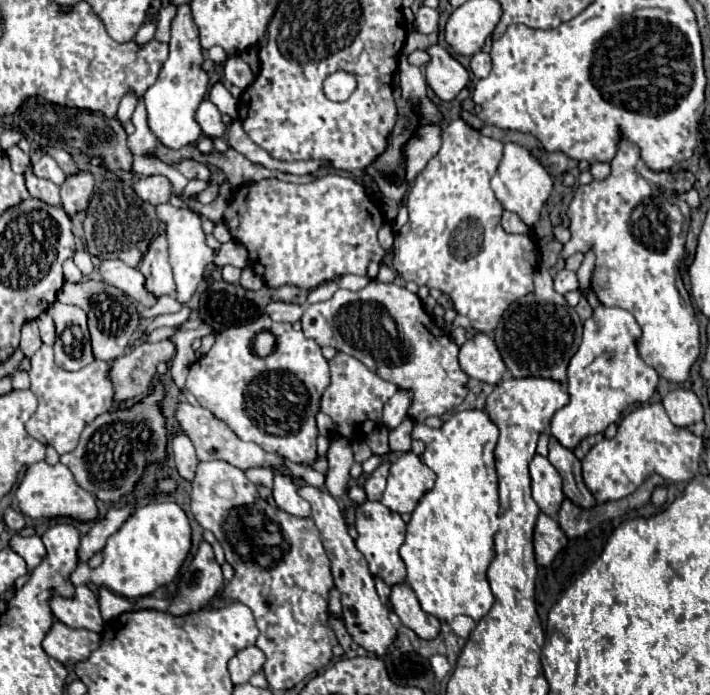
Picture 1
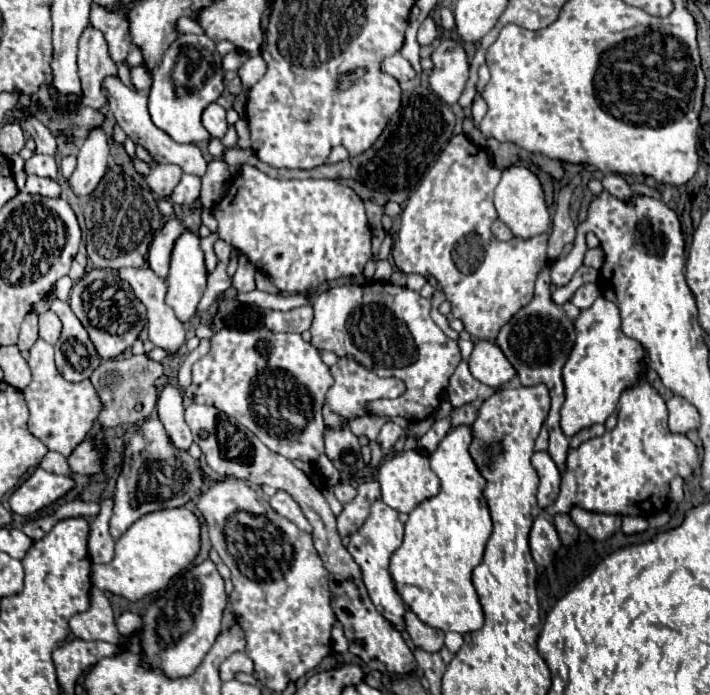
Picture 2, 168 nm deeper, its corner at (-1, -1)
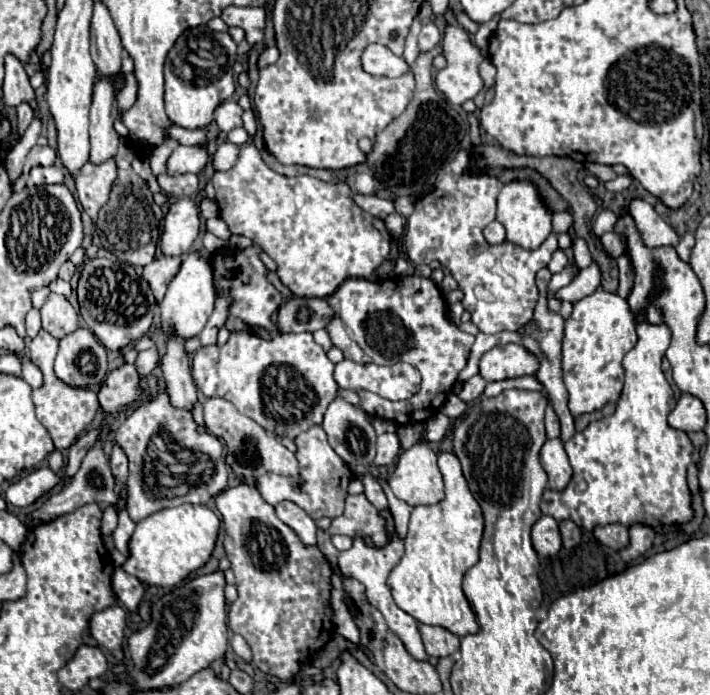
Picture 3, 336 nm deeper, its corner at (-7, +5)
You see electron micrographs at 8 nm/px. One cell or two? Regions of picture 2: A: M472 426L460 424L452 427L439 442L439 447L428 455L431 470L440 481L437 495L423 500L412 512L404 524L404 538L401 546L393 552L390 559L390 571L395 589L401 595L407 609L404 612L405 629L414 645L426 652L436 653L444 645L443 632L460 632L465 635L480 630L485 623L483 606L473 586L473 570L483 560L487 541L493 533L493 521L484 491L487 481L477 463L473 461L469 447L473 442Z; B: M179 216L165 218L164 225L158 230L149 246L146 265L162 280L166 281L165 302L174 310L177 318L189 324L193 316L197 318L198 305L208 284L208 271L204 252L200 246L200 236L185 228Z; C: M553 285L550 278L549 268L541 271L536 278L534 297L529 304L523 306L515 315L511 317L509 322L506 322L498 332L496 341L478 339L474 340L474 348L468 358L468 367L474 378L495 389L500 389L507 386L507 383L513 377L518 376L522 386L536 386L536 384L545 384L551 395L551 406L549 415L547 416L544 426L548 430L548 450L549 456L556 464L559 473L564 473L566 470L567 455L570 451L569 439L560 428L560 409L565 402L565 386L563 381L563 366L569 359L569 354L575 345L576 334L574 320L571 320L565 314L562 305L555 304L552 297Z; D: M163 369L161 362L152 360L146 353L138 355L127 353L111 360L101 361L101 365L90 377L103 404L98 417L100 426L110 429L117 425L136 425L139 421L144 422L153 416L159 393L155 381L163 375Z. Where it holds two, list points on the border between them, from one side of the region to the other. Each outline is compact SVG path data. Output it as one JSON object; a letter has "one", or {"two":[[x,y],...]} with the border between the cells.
{"A":{"two":[[407,608],[423,621],[442,632]]},"B":{"two":[[184,227],[173,241],[166,280]]},"C":{"two":[[496,341],[496,346],[505,356],[516,375]]},"D":"one"}

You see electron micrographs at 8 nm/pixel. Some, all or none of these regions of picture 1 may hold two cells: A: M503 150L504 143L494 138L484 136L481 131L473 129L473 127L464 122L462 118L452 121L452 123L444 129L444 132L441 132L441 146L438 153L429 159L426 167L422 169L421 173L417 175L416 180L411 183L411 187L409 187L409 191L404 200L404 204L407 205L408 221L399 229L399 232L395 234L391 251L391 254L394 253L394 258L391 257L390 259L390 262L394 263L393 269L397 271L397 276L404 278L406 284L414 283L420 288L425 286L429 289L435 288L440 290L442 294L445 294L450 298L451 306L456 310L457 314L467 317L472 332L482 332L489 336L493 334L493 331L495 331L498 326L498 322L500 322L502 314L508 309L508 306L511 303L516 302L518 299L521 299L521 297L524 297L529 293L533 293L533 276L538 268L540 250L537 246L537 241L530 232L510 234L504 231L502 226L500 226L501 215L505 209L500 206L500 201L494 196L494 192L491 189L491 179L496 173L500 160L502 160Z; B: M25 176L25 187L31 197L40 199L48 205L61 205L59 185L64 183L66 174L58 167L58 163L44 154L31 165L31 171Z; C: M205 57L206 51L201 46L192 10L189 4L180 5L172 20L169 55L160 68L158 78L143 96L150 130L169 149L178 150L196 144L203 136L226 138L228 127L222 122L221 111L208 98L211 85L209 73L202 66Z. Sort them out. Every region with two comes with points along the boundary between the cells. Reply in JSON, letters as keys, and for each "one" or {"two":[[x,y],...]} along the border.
{"A":"one","B":{"two":[[31,171],[37,176],[48,178],[58,185]]},"C":{"two":[[207,97],[196,107],[194,115],[195,121],[203,135]]}}

